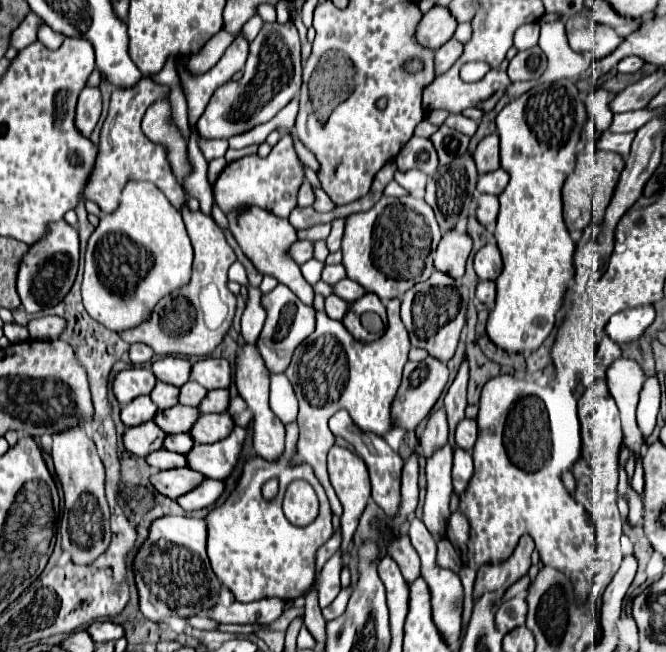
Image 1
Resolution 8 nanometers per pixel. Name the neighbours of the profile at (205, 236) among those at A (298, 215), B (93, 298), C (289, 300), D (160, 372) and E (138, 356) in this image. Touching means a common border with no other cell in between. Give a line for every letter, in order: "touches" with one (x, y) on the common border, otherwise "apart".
A: apart
B: touches (175, 289)
C: apart
D: touches (177, 356)
E: touches (145, 344)

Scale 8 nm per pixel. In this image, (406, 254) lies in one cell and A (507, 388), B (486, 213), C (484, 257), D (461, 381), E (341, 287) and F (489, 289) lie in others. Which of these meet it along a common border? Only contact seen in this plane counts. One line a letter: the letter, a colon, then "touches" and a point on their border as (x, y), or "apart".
A: apart
B: apart
C: apart
D: apart
E: touches (358, 283)
F: apart

